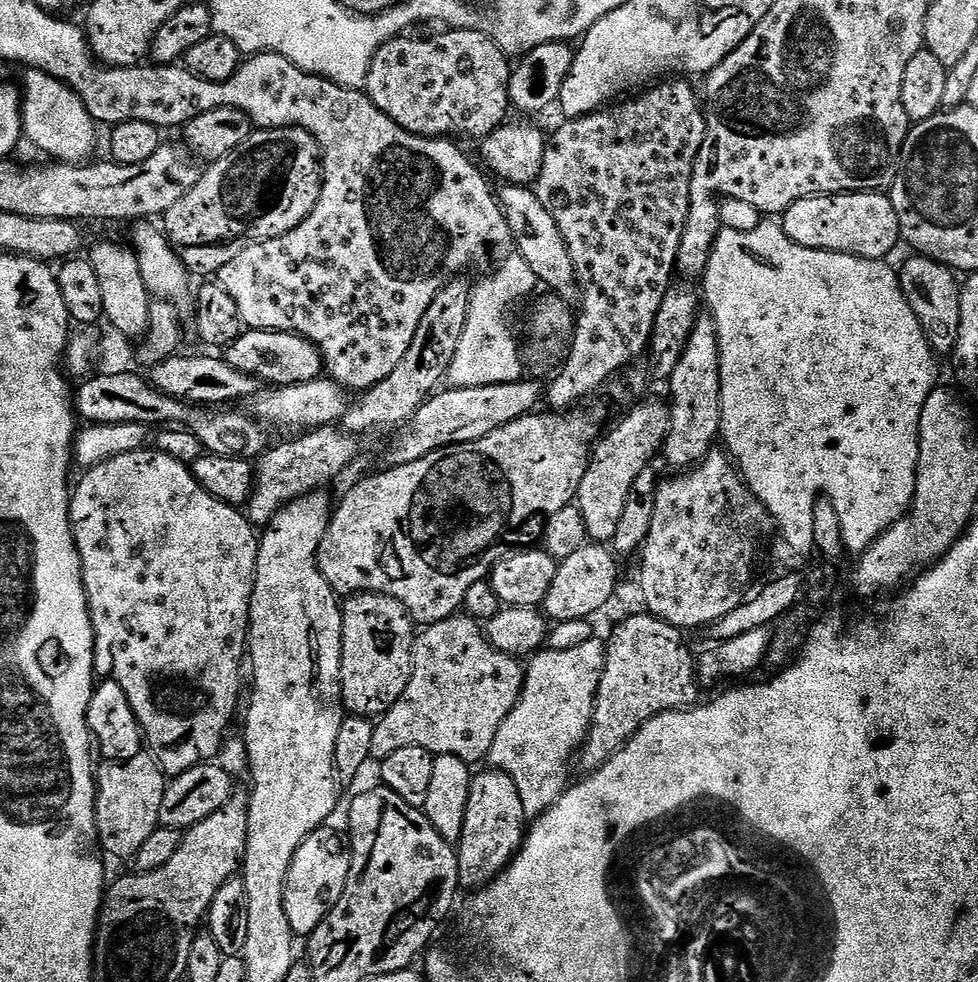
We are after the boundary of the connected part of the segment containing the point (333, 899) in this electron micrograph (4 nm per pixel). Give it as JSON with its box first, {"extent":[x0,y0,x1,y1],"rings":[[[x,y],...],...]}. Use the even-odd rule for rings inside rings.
{"extent":[284,826,352,938],"rings":[[[325,826],[312,832],[298,846],[294,862],[290,862],[290,874],[284,887],[286,918],[297,937],[307,938],[328,916],[329,910],[342,898],[352,865],[352,846],[343,831],[335,832]]]}

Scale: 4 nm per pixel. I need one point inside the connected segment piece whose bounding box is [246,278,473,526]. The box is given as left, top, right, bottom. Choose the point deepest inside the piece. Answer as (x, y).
(302, 465)

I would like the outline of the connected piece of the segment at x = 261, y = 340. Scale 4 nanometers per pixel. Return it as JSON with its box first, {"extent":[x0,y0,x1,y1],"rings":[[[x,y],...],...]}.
{"extent":[226,330,325,388],"rings":[[[245,330],[233,344],[228,345],[226,359],[230,366],[258,377],[265,385],[281,388],[319,380],[325,371],[320,349],[304,336],[296,336],[292,332]]]}

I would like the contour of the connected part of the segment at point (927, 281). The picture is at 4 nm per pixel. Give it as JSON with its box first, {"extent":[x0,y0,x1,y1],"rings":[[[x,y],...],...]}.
{"extent":[898,254,962,357],"rings":[[[912,254],[909,257],[909,260],[904,265],[899,265],[898,268],[898,279],[902,290],[914,314],[918,314],[918,322],[930,342],[932,351],[941,357],[951,357],[956,351],[958,326],[962,326],[961,281],[953,269],[946,267],[945,264],[939,264],[929,256]]]}

